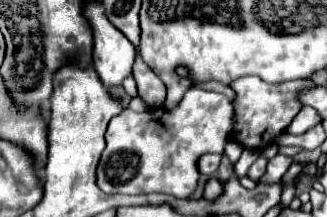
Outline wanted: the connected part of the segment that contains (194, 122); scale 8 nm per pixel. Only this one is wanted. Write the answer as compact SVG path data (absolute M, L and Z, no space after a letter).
M192 87L174 109L156 107L136 113L124 109L110 119L106 149L98 163L98 187L106 193L166 193L188 199L198 185L198 159L204 153L222 153L234 125L234 107L222 95Z

